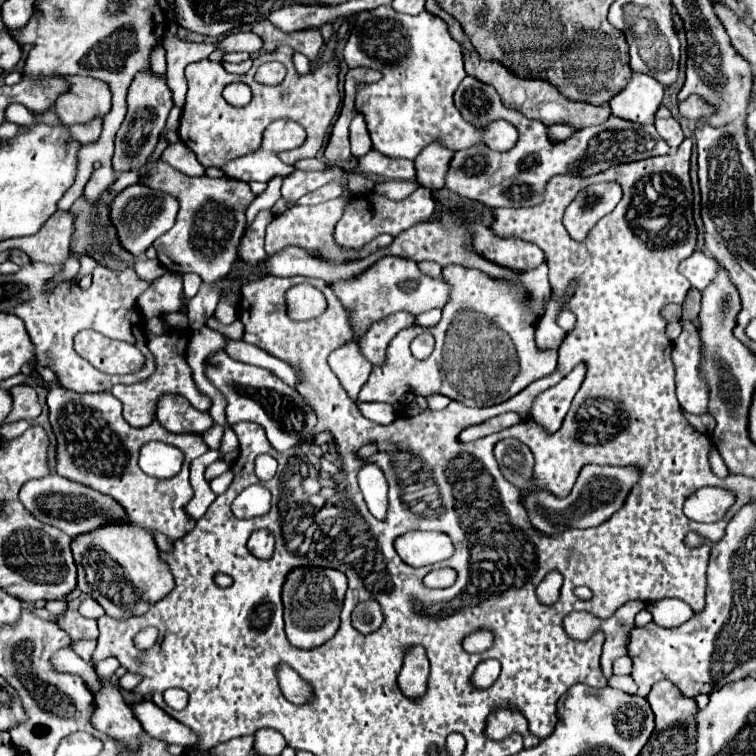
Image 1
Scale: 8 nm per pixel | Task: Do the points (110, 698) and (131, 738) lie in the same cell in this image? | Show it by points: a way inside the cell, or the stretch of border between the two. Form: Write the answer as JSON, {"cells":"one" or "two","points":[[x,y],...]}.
{"cells":"one","points":[[120,721]]}

